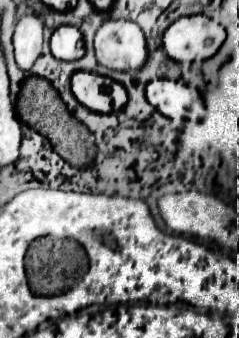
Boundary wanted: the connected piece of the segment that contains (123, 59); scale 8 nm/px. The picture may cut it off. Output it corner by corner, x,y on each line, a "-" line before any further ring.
106,20
94,38
96,58
106,68
134,72
148,62
148,44
142,28
128,20

